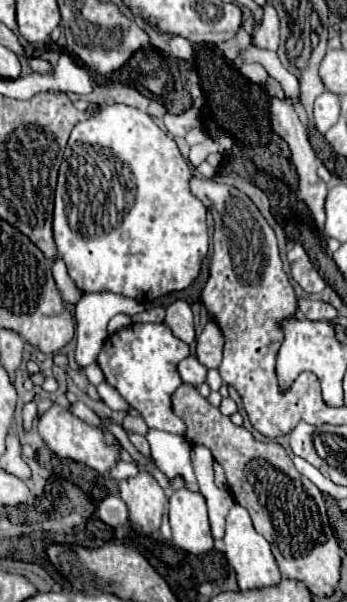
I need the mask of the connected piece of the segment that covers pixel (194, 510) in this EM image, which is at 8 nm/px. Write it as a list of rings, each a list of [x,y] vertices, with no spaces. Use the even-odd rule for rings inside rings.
[[[180,488],[170,496],[168,510],[174,546],[194,556],[206,554],[214,548],[206,500],[202,494]]]

